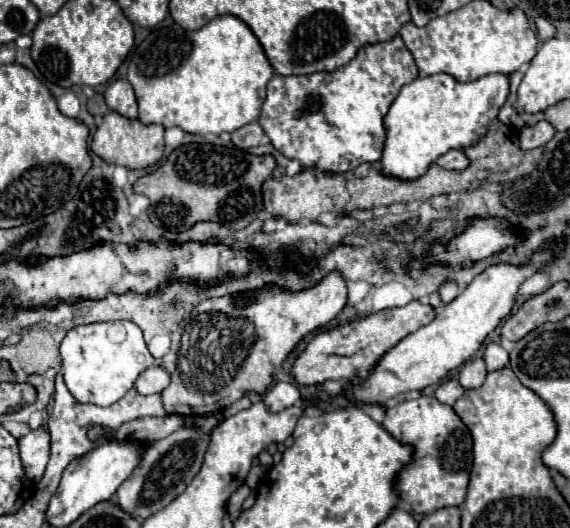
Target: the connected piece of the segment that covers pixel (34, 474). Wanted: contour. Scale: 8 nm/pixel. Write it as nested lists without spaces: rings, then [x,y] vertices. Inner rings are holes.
[[[42,428],[30,430],[24,438],[18,440],[18,444],[20,444],[20,458],[24,464],[26,476],[34,482],[40,482],[48,464],[48,454],[50,454],[48,432]]]

